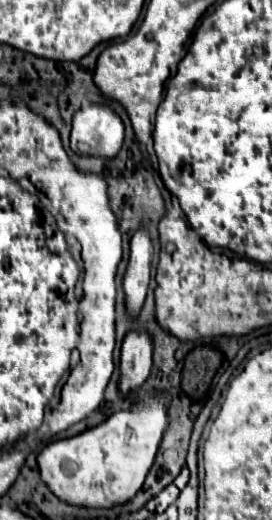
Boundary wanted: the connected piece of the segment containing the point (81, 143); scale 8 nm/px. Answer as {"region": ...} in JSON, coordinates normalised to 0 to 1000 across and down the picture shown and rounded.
{"region":[[[324,202],[272,221],[257,287],[301,298],[419,306],[456,271],[456,240],[404,206]]]}

